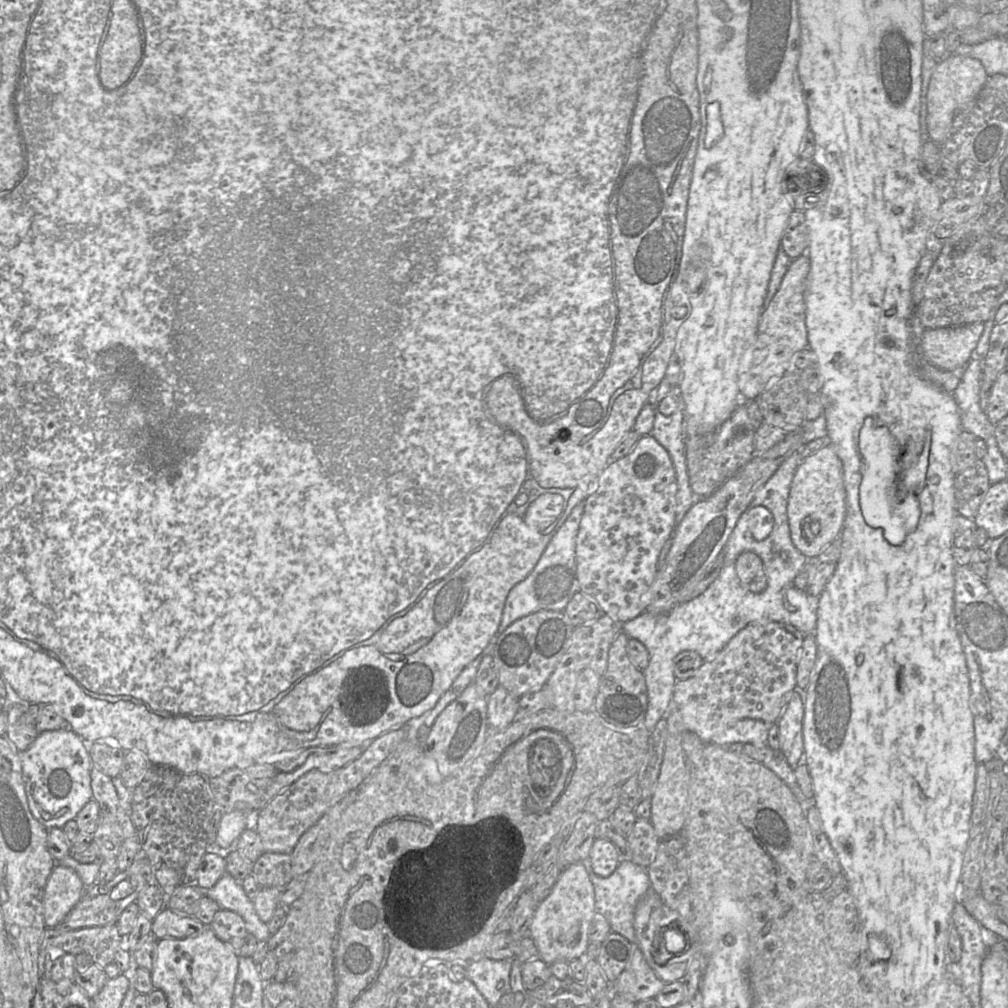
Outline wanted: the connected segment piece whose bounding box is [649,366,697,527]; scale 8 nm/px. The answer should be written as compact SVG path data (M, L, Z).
M669 366L667 375L654 391L653 397L649 398L649 403L653 405L654 410L654 424L651 435L668 452L676 473L677 493L675 504L675 527L681 522L687 511L697 499L690 488L687 473L683 428L683 402L678 388L678 380L679 373L671 374Z

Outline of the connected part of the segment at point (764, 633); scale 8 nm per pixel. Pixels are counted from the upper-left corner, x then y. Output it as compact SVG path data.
M783 622L751 623L740 630L714 657L704 660L694 675L677 680L672 704L681 713L687 730L695 733L705 744L739 720L752 718L776 724L790 693L796 689L796 672L804 634Z

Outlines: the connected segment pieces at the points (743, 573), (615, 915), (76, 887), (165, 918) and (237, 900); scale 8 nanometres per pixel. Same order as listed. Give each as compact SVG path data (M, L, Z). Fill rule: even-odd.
M750 551L742 552L736 559L735 570L741 586L760 593L767 587L767 576L761 558Z
M588 858L581 863L583 863L594 888L595 911L605 917L612 932L622 935L629 942L635 944L635 909L651 887L647 868L635 864L628 858L622 858L616 870L610 876L599 877L593 872Z
M56 863L44 890L46 927L60 926L85 890L80 877L73 869Z
M165 907L152 921L152 934L158 939L183 939L201 934L207 927L193 916L183 916Z
M225 873L213 887L204 891L204 895L214 900L220 909L240 915L248 933L251 933L258 941L268 941L271 934L267 924L258 917L254 903L247 897L242 882Z

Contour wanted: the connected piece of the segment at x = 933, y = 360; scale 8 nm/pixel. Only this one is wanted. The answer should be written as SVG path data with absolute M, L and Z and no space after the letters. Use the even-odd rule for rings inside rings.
M984 323L927 329L921 336L921 348L932 365L953 370L967 365L984 331Z

